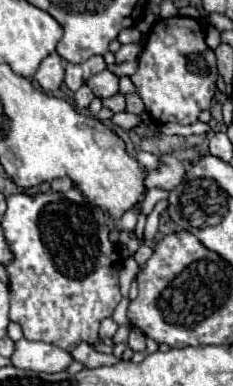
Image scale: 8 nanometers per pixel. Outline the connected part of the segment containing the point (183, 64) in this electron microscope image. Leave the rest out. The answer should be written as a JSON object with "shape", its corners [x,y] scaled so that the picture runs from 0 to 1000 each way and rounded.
{"shape":[[[730,44],[678,49],[635,85],[627,127],[601,148],[601,174],[567,194],[567,210],[627,272],[661,319],[721,313],[815,324],[850,313],[850,298],[901,277],[927,241],[927,148],[876,111],[876,75],[841,49]]]}

